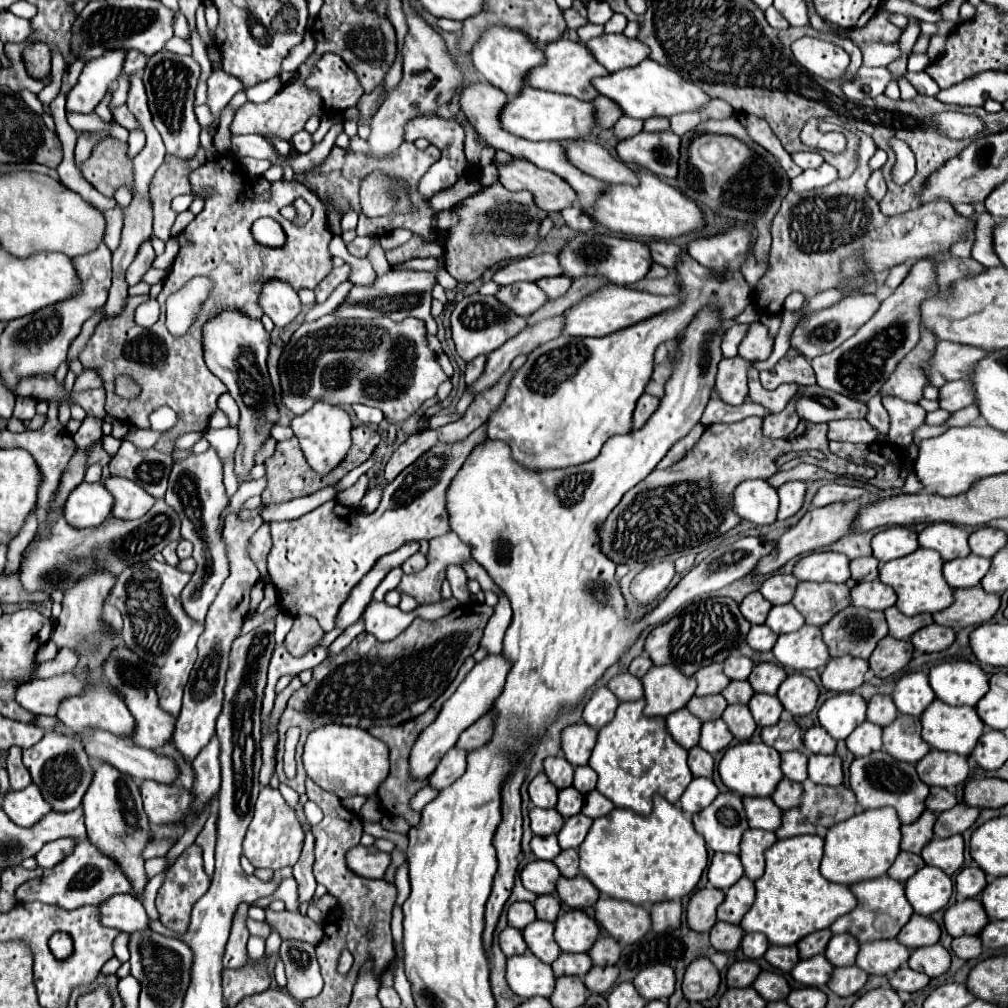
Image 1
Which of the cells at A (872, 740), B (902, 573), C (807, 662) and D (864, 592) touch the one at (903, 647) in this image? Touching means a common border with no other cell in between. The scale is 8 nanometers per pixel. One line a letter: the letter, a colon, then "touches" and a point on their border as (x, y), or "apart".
A: apart
B: apart
C: apart
D: apart

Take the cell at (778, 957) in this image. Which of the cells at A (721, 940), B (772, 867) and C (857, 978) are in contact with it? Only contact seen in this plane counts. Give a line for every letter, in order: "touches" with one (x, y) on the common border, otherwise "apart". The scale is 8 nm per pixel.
A: apart
B: touches (782, 945)
C: apart

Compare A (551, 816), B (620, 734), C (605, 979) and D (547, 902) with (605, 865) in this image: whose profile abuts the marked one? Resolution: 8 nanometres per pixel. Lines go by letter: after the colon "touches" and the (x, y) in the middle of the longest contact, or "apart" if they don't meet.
A: apart
B: touches (651, 806)
C: apart
D: apart

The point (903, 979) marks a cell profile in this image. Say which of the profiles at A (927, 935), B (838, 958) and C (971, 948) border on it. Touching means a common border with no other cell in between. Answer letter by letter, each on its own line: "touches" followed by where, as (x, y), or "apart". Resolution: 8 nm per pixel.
A: apart
B: apart
C: apart

